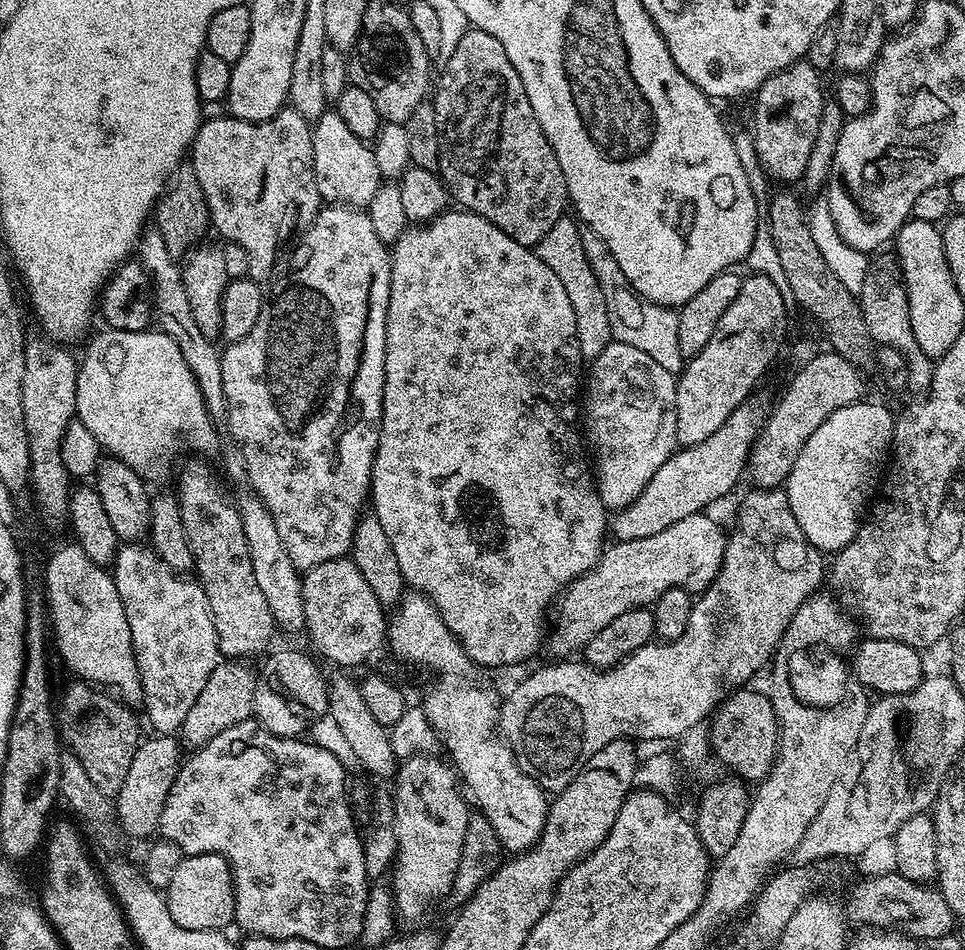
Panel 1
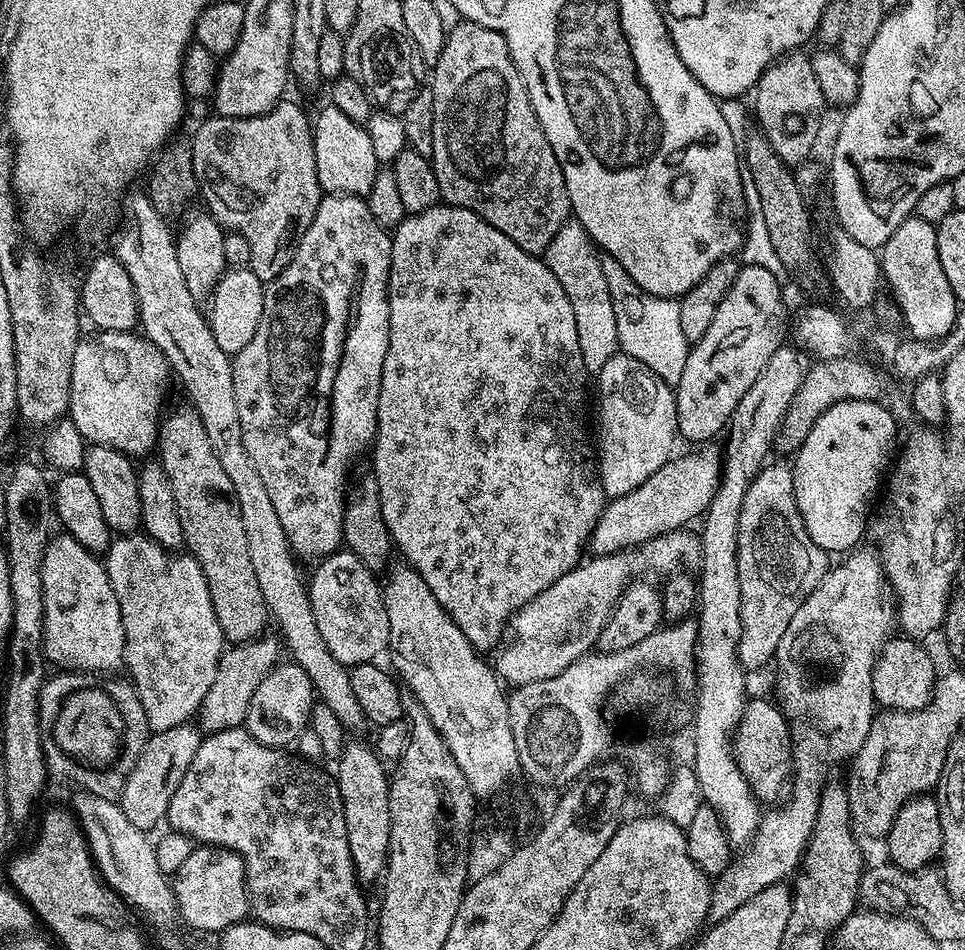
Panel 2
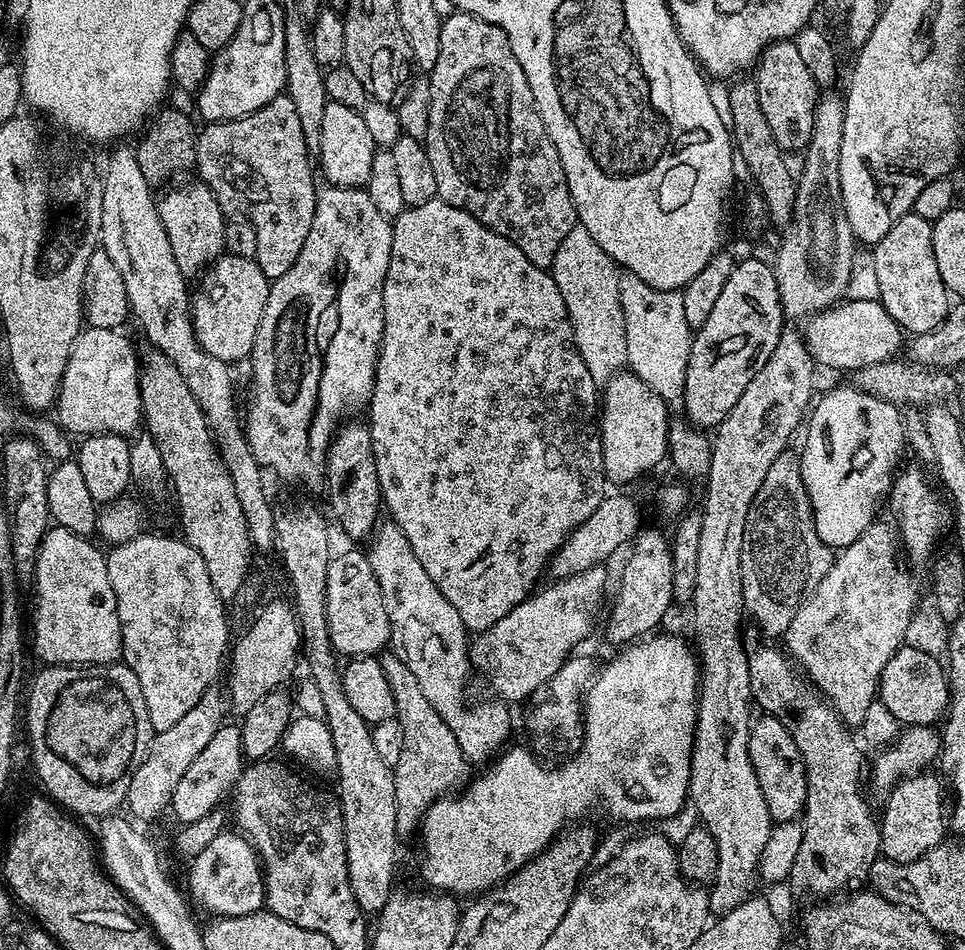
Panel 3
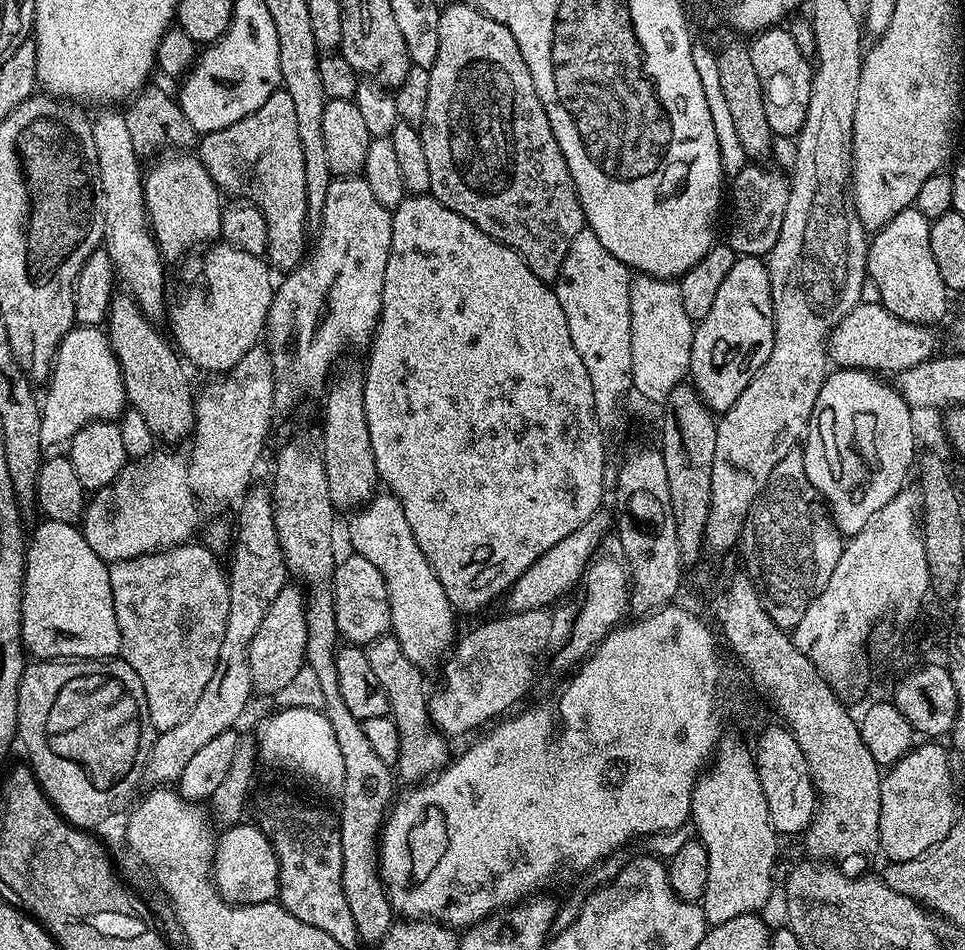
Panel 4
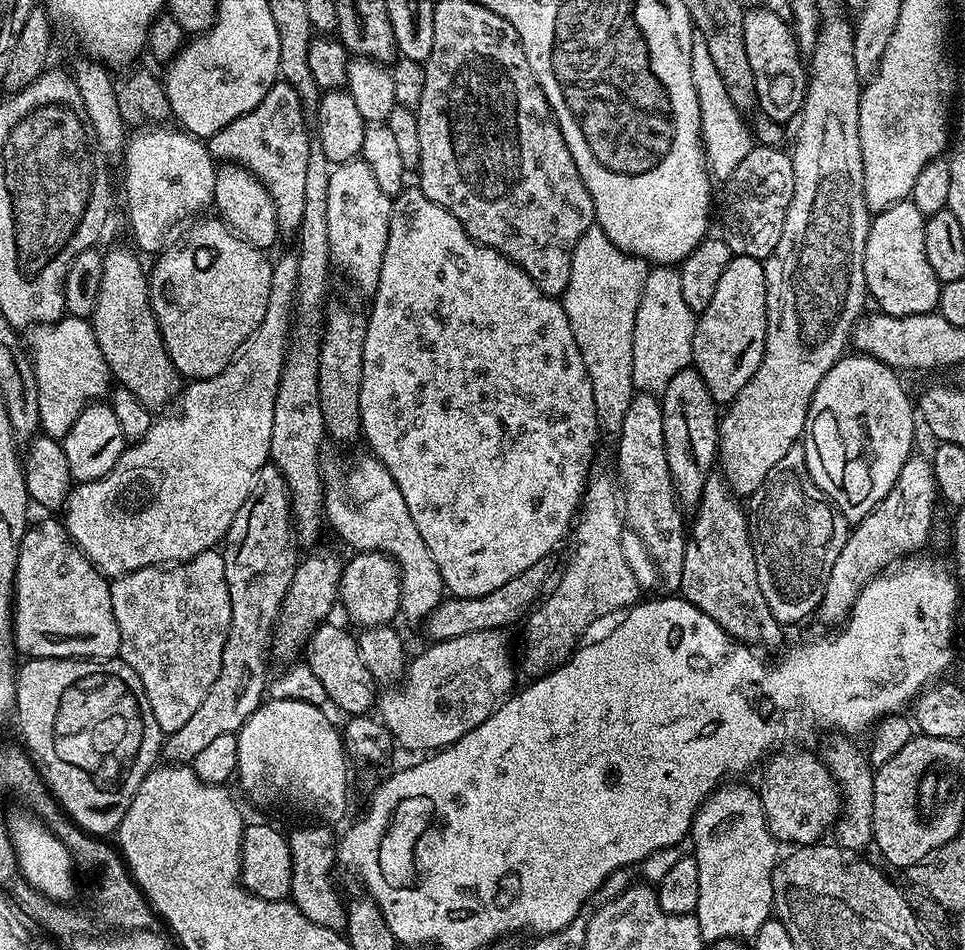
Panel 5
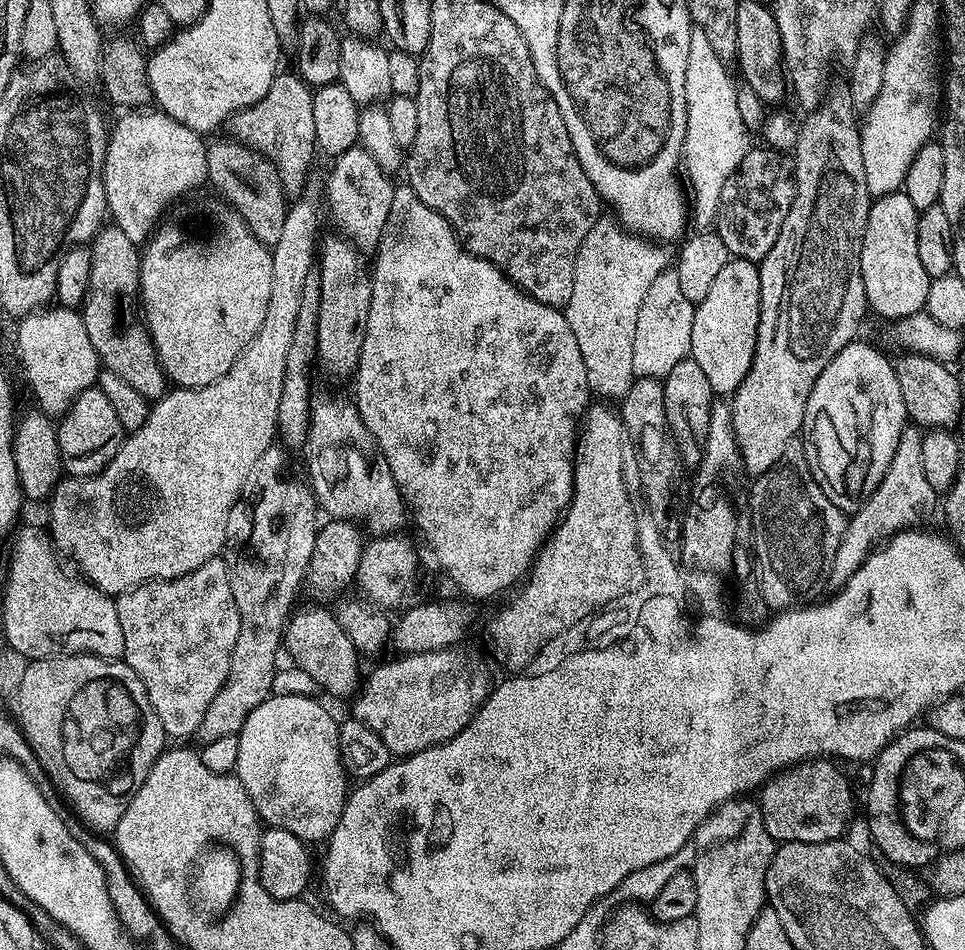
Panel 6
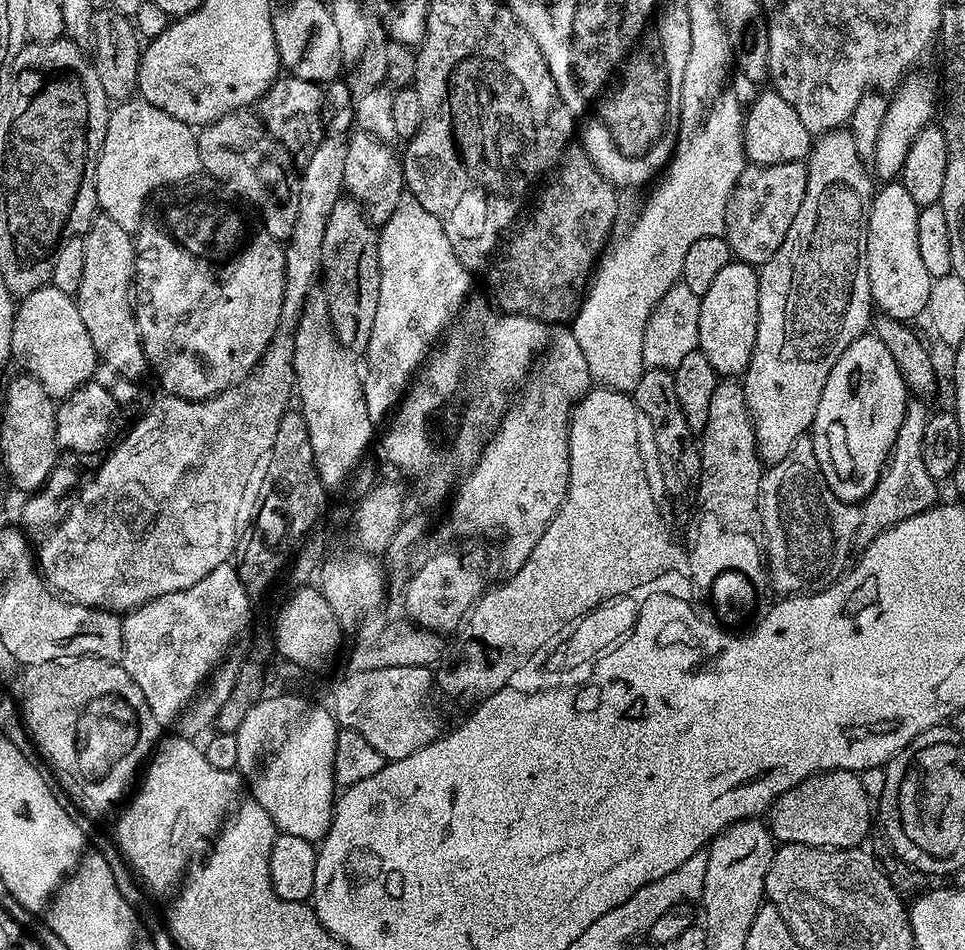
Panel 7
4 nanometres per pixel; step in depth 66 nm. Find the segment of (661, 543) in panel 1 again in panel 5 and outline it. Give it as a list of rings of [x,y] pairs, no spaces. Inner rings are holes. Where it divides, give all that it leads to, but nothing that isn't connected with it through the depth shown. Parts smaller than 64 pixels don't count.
[[[482,630],[474,634],[462,634],[458,638],[438,640],[429,643],[425,652],[411,657],[402,677],[402,682],[379,693],[378,718],[392,731],[393,741],[416,754],[428,754],[433,750],[447,748],[458,742],[474,726],[486,722],[496,707],[503,704],[512,695],[516,684],[516,668],[512,665],[512,652],[508,649],[508,640],[503,631]]]

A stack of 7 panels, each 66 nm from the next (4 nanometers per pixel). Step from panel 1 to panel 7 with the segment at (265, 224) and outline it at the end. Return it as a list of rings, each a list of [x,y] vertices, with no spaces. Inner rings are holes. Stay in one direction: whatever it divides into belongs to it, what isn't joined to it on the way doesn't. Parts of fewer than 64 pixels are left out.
[[[281,75],[258,101],[258,115],[264,129],[290,153],[297,165],[303,166],[326,135],[324,88],[315,80]]]

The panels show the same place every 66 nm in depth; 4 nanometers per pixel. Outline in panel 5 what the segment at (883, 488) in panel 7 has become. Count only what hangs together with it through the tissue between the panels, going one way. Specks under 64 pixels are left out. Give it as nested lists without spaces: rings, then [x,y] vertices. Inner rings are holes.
[[[927,455],[909,456],[890,494],[886,494],[886,498],[882,498],[882,502],[878,502],[878,506],[849,531],[846,546],[842,546],[842,554],[838,554],[834,570],[830,570],[830,582],[826,582],[826,594],[822,594],[818,616],[828,624],[839,625],[848,619],[858,594],[873,576],[879,576],[901,558],[919,553],[932,532],[936,500],[938,491],[931,459]]]

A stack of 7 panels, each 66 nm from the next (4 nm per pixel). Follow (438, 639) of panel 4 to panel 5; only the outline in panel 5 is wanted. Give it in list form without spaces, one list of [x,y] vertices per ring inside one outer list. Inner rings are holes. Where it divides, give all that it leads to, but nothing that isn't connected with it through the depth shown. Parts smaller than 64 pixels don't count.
[[[371,454],[358,456],[349,465],[336,456],[325,455],[320,462],[320,476],[324,480],[324,518],[327,527],[332,527],[356,552],[380,552],[392,557],[400,570],[400,610],[403,619],[427,621],[428,615],[445,599],[446,589],[434,558],[430,558],[430,550],[426,550],[426,542],[422,542],[422,534],[418,534],[418,526],[414,526],[414,518],[410,518],[410,509],[402,499],[398,482],[390,478],[390,470],[386,470],[380,459]]]

